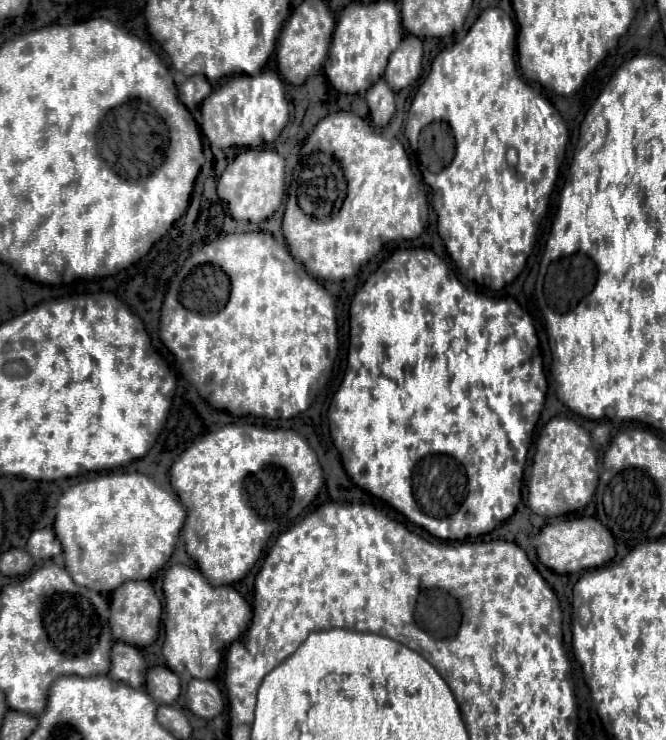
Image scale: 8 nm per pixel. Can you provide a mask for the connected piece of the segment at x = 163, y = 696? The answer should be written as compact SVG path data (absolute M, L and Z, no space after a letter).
M155 666L147 672L145 690L157 704L173 704L181 692L181 682L167 666Z

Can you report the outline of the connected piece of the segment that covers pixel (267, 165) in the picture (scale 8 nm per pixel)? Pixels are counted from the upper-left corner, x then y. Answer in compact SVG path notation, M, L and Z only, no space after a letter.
M245 150L227 166L219 182L217 194L227 203L235 220L263 222L275 214L285 194L285 158L275 150Z

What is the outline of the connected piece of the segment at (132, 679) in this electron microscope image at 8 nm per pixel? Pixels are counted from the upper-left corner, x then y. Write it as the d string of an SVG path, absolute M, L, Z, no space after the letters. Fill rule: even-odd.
M115 642L111 650L111 670L109 670L111 678L141 688L145 682L145 674L143 674L145 668L147 668L145 660L135 646L129 646L125 642ZM141 662L143 662L143 670L141 670Z

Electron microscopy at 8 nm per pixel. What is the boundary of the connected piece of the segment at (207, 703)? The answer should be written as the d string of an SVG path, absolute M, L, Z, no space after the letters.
M191 680L187 686L187 706L195 716L213 718L223 710L223 696L211 680Z

